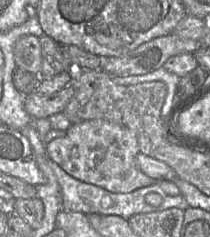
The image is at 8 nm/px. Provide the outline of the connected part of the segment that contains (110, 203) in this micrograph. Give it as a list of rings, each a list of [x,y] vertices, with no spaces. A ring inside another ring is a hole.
[[[51,159],[49,160],[49,165],[60,186],[62,210],[65,211],[82,212],[84,214],[118,215],[128,220],[131,216],[138,213],[163,211],[172,207],[177,207],[185,211],[189,207],[182,194],[176,196],[168,195],[157,183],[136,189],[130,193],[112,193],[99,186],[75,179]],[[151,192],[157,193],[162,197],[163,202],[159,206],[152,206],[146,203],[145,195]]]

